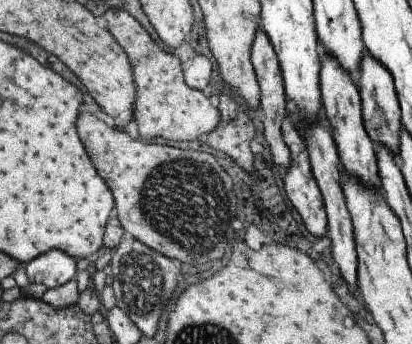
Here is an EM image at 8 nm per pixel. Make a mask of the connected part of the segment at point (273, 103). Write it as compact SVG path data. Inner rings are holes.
M258 26L258 29L255 31L255 36L252 45L250 46L250 61L260 90L258 107L263 113L263 136L269 147L271 160L273 161L273 164L283 166L283 168L287 170L291 159L290 150L283 142L280 131L281 121L287 116L281 71L279 70L278 60L274 50L271 48L271 43L267 40L265 33L261 30L260 26Z

